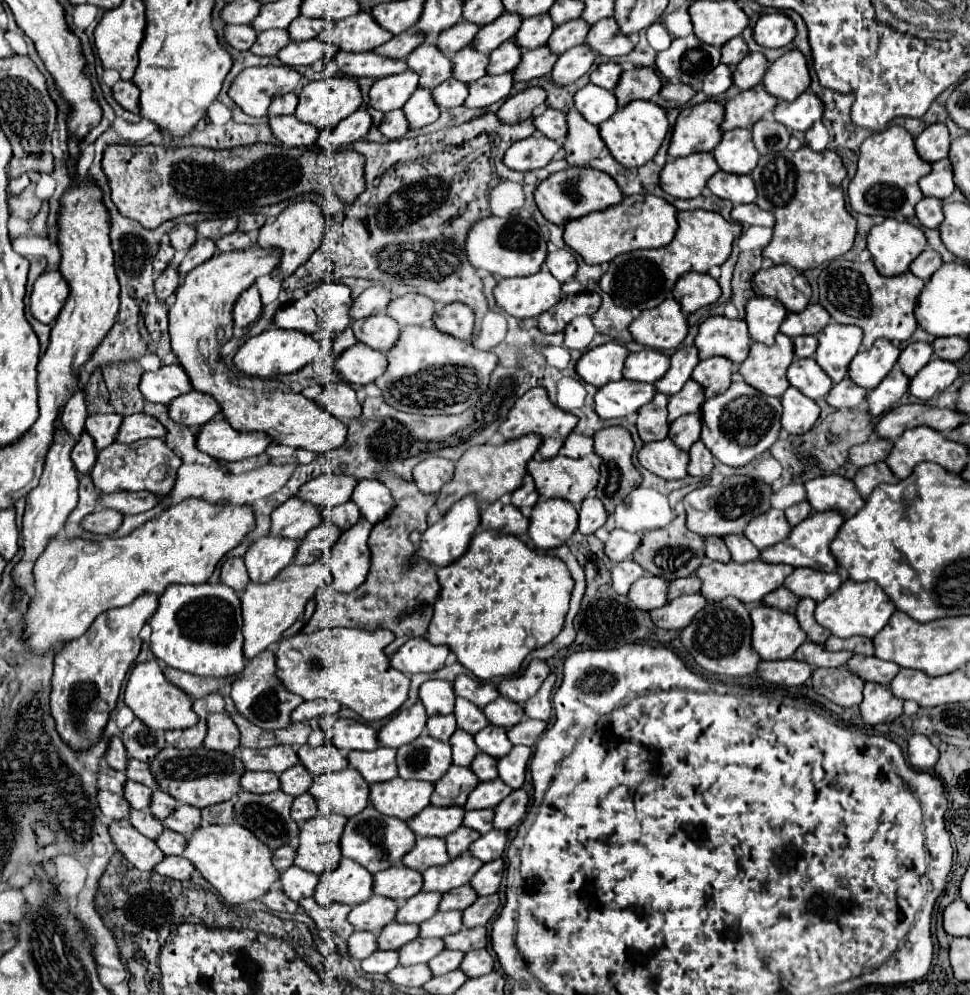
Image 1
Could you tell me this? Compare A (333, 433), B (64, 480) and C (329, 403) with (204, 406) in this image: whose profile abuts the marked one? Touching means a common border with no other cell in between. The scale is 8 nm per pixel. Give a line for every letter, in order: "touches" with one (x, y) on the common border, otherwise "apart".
A: touches (210, 396)
B: apart
C: apart

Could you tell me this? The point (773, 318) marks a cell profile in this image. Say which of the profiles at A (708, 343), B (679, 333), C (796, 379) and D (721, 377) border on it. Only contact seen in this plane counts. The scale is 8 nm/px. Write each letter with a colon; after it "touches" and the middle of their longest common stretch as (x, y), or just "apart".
A: touches (747, 330)
B: apart
C: apart
D: apart

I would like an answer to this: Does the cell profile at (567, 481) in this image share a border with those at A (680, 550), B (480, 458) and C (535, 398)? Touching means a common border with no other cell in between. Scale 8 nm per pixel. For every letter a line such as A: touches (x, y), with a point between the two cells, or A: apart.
A: apart
B: touches (527, 464)
C: touches (550, 458)

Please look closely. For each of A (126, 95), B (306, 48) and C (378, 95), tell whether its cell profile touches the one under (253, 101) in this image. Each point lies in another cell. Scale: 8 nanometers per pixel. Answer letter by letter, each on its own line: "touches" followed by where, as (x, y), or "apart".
A: apart
B: touches (288, 66)
C: apart

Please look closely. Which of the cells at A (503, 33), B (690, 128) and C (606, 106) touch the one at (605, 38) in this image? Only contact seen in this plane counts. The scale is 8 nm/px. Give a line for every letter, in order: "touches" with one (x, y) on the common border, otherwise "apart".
A: apart
B: apart
C: apart

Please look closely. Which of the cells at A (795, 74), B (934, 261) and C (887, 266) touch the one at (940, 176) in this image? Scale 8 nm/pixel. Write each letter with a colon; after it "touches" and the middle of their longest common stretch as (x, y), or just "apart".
A: apart
B: apart
C: apart

